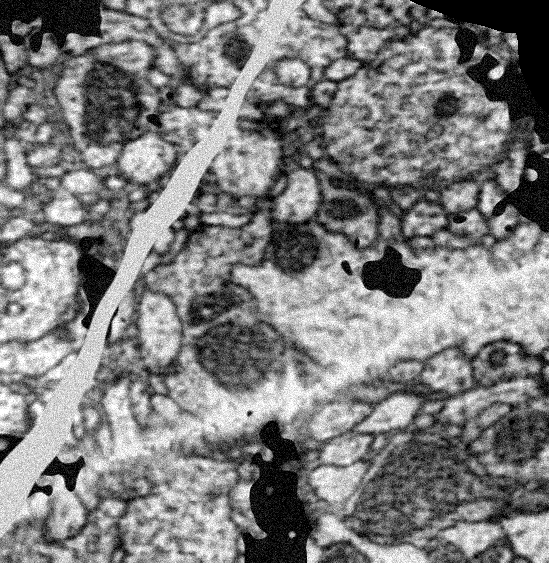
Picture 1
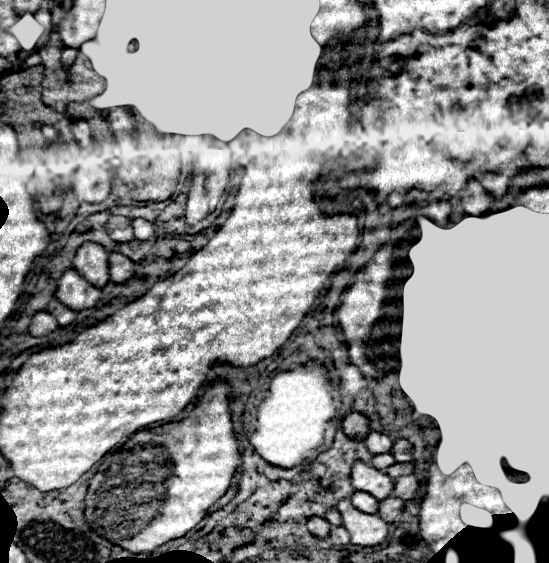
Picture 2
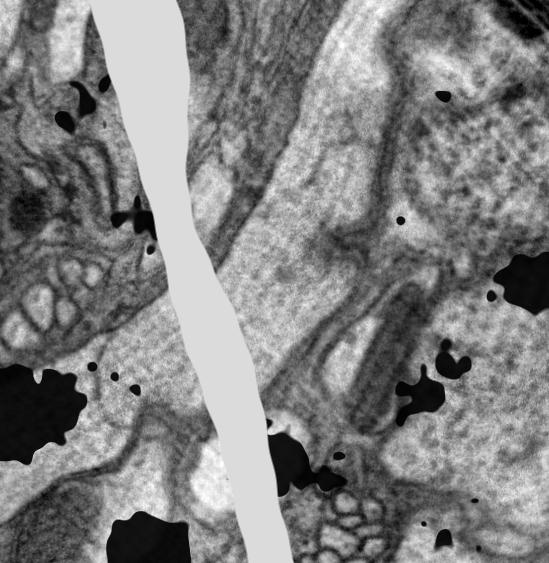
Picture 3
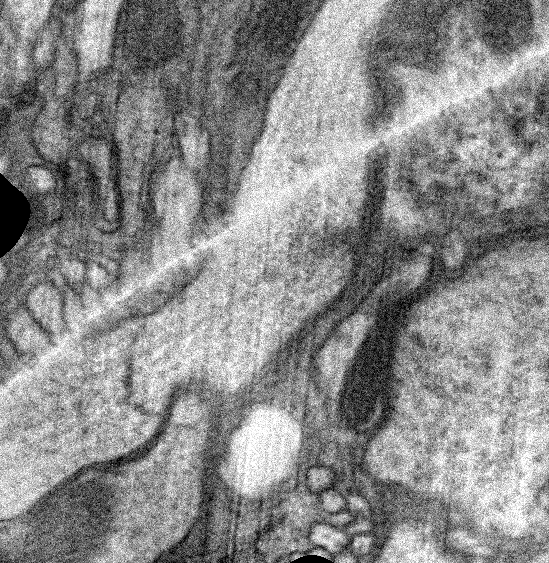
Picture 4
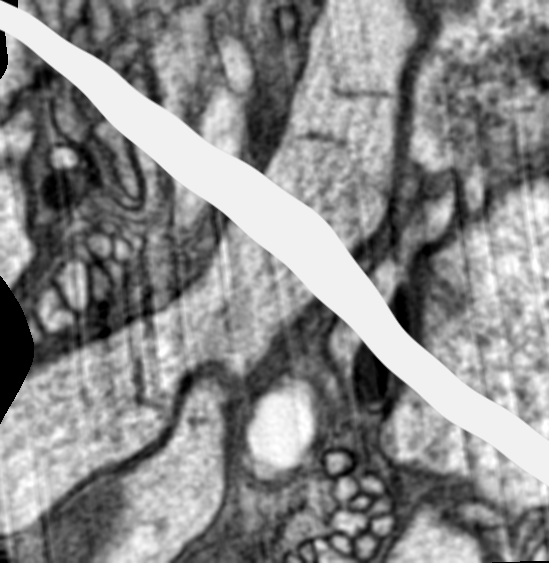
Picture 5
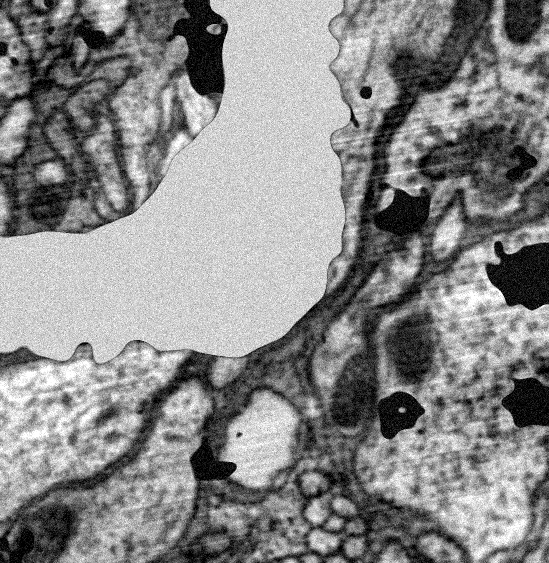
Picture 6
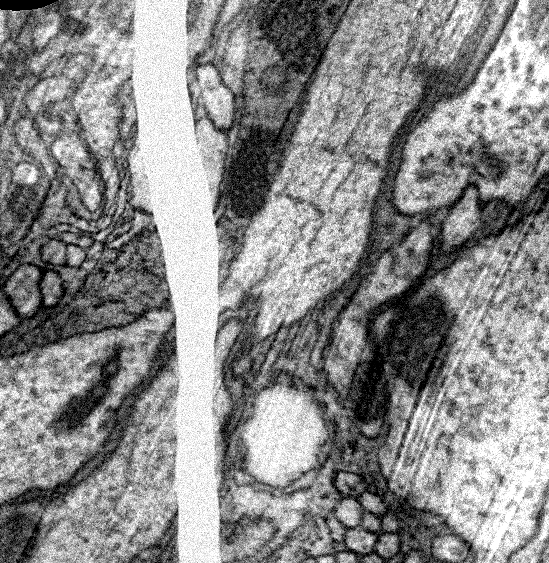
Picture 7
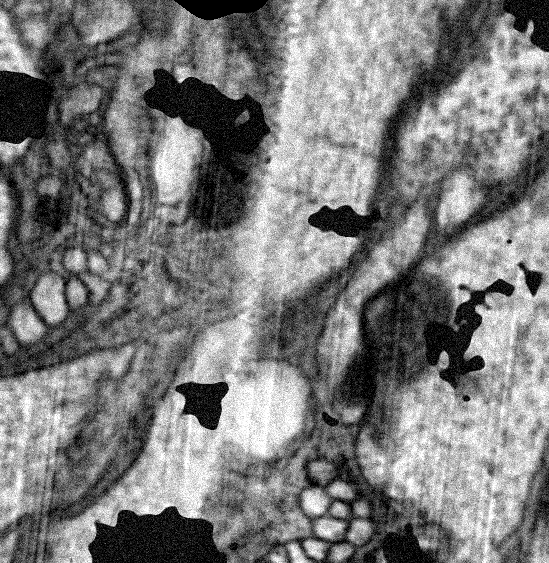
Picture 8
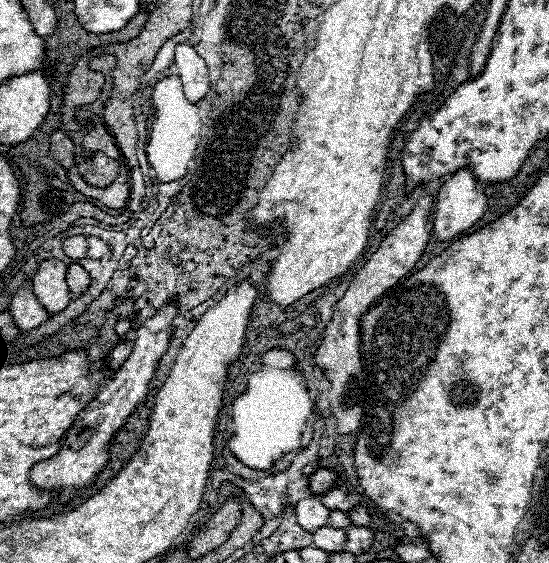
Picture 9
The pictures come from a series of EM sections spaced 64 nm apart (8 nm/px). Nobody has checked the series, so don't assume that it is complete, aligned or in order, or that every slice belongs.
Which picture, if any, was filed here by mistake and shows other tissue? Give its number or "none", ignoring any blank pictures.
1

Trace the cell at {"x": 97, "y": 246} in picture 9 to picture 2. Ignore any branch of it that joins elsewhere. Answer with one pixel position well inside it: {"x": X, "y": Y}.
{"x": 142, "y": 228}

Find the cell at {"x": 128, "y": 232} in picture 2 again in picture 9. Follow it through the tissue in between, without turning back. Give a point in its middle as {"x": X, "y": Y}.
{"x": 76, "y": 247}

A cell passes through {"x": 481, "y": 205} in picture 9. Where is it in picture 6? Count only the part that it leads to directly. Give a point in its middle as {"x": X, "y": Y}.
{"x": 448, "y": 231}

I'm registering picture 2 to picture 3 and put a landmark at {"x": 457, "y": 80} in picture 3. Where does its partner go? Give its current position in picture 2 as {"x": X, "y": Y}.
{"x": 429, "y": 12}

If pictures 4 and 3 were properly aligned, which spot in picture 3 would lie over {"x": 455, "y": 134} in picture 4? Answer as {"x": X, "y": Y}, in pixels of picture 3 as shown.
{"x": 461, "y": 138}

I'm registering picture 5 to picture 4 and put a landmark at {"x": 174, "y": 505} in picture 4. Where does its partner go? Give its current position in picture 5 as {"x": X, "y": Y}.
{"x": 197, "y": 493}

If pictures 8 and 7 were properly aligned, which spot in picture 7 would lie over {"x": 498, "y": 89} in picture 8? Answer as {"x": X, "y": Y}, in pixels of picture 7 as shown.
{"x": 511, "y": 100}

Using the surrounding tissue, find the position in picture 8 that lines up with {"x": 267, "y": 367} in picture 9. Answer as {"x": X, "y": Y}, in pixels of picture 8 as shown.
{"x": 268, "y": 356}

